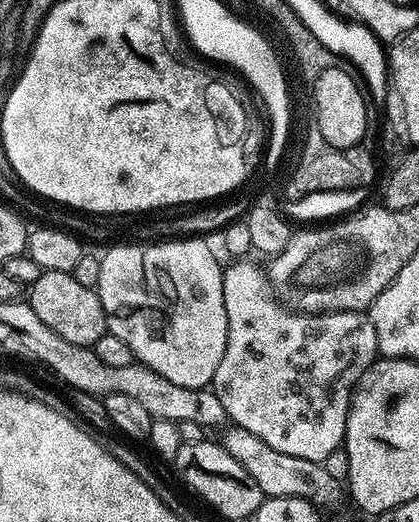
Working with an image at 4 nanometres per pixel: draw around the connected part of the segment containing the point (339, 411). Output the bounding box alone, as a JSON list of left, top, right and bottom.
[212,259,378,462]

